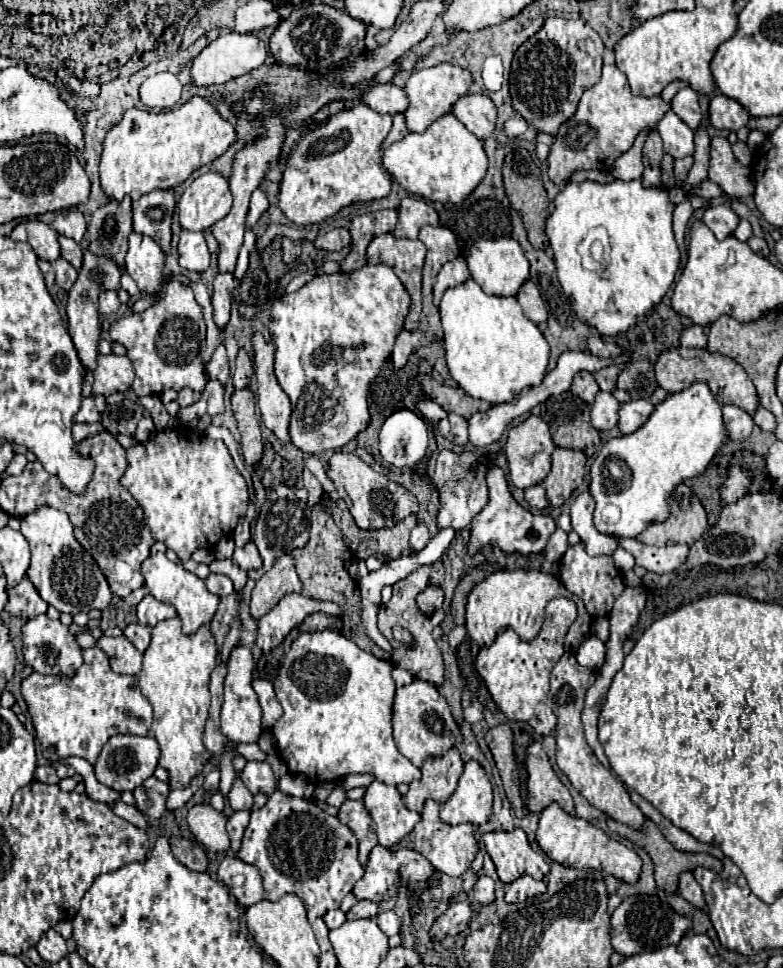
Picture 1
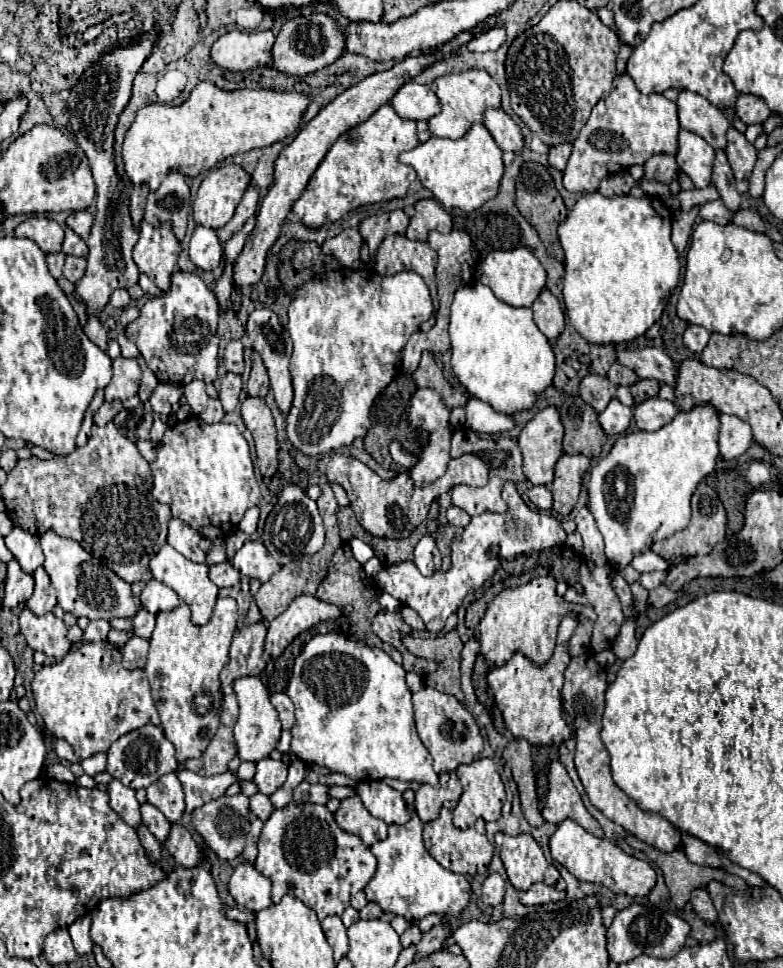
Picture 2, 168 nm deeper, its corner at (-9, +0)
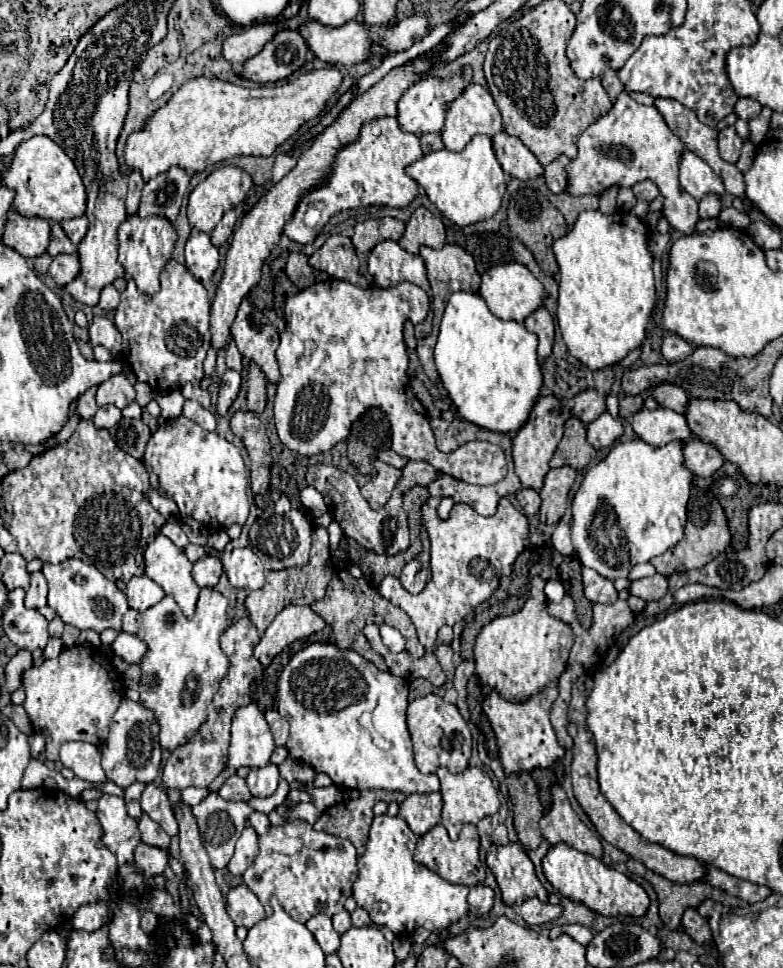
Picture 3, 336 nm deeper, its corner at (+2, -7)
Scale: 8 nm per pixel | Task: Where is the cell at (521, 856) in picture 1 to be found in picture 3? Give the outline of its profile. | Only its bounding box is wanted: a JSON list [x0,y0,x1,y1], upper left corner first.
[486,843,542,907]

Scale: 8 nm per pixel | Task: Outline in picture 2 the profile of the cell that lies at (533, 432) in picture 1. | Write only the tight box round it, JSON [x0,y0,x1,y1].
[519,406,563,486]

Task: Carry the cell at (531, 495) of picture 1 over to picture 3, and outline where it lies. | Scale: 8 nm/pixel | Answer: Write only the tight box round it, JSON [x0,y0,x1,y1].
[516,489,540,515]

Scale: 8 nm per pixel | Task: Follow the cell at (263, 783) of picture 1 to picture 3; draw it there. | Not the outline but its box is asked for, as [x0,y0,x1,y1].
[246,763,280,797]

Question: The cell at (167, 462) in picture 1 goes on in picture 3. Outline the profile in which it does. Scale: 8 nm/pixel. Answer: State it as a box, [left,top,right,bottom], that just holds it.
[144,415,250,531]

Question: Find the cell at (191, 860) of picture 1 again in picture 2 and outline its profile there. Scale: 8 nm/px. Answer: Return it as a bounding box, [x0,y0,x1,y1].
[165,824,205,868]

